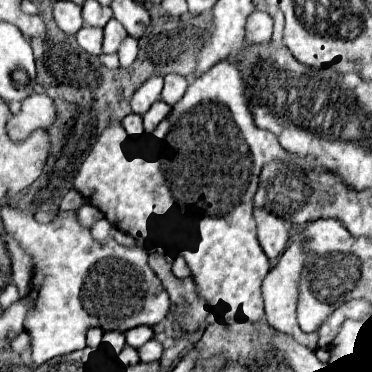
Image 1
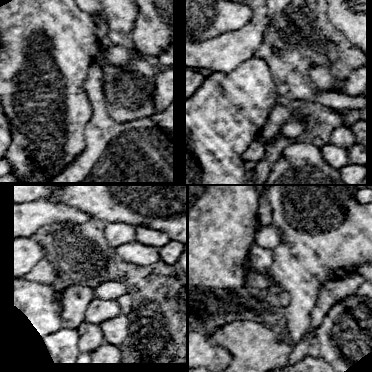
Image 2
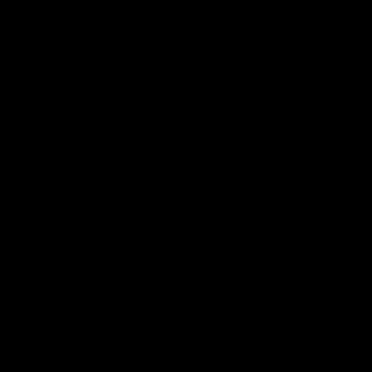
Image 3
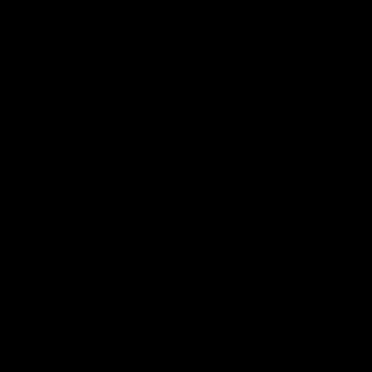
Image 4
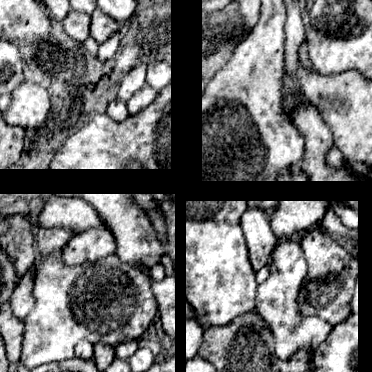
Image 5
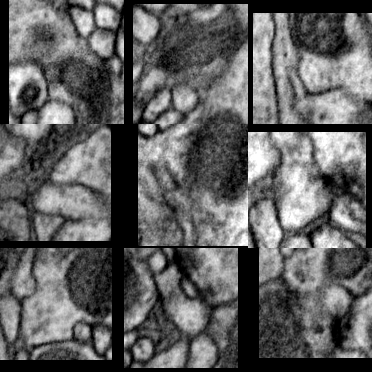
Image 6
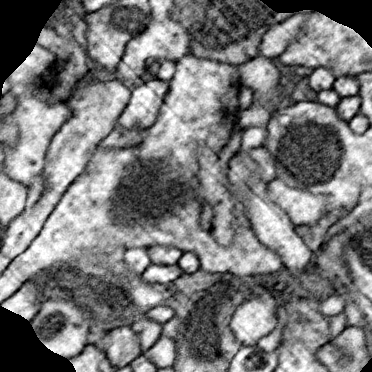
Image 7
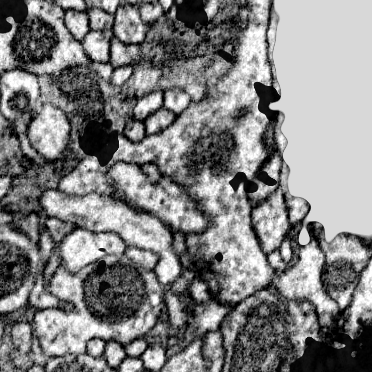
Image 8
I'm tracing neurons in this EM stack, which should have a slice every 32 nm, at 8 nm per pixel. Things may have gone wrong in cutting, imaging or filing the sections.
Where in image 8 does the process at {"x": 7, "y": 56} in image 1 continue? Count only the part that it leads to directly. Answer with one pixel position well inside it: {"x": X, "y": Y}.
{"x": 19, "y": 89}

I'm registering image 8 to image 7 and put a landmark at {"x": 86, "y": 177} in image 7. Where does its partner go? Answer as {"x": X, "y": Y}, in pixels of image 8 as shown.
{"x": 268, "y": 128}

